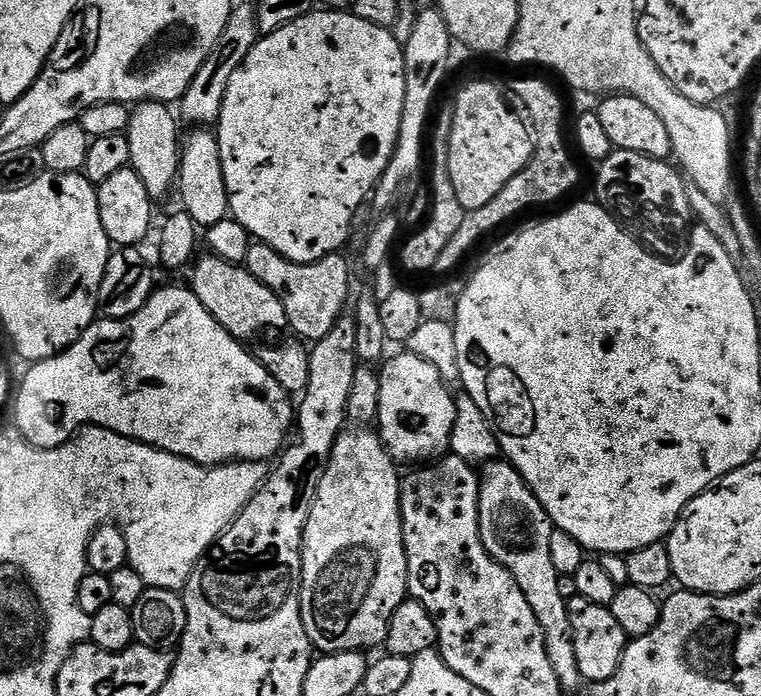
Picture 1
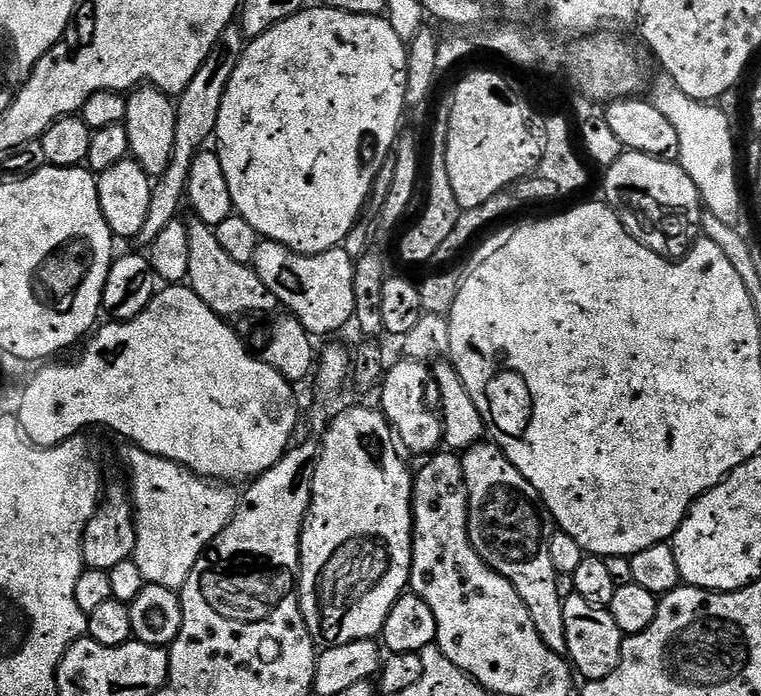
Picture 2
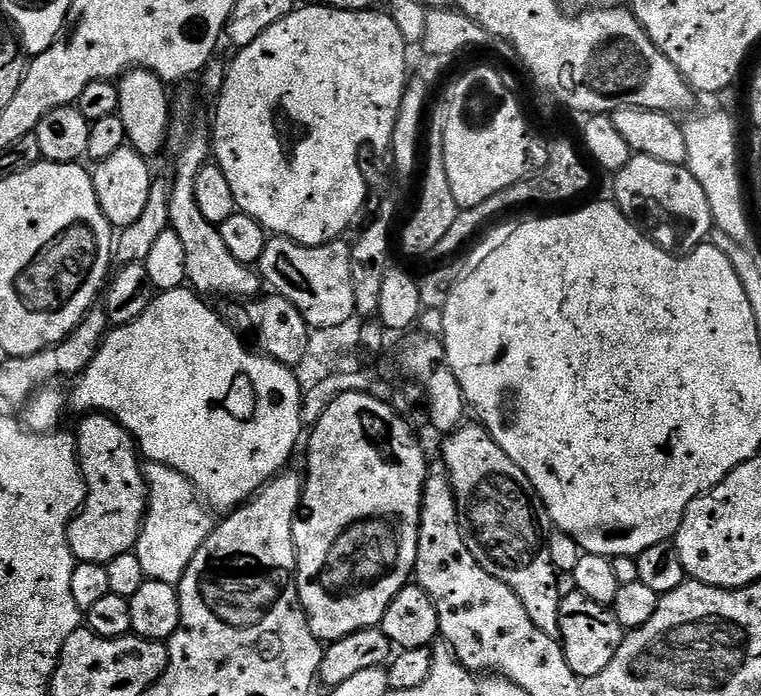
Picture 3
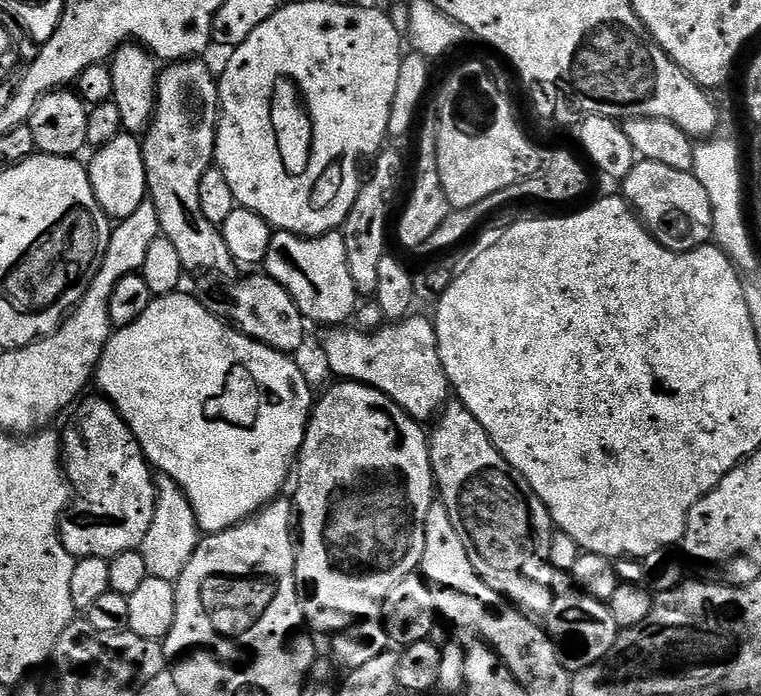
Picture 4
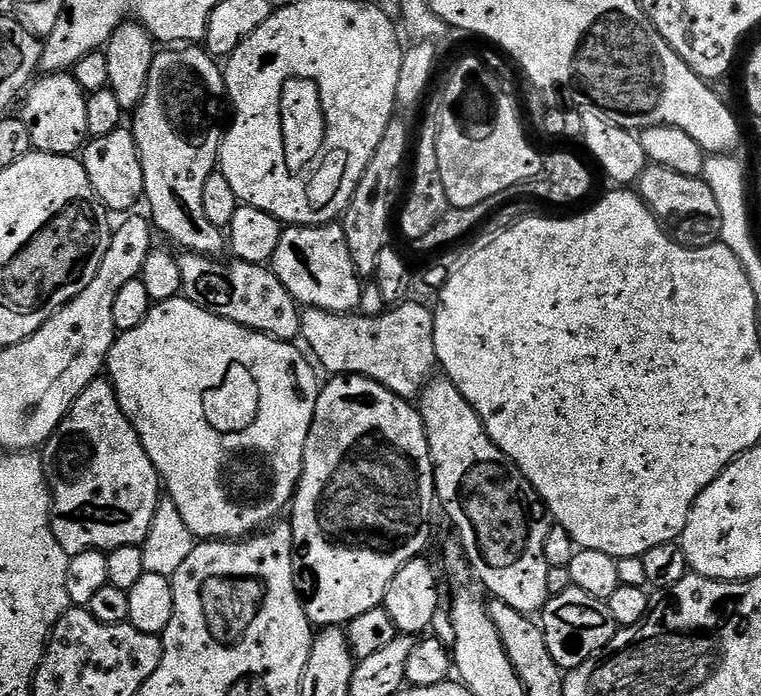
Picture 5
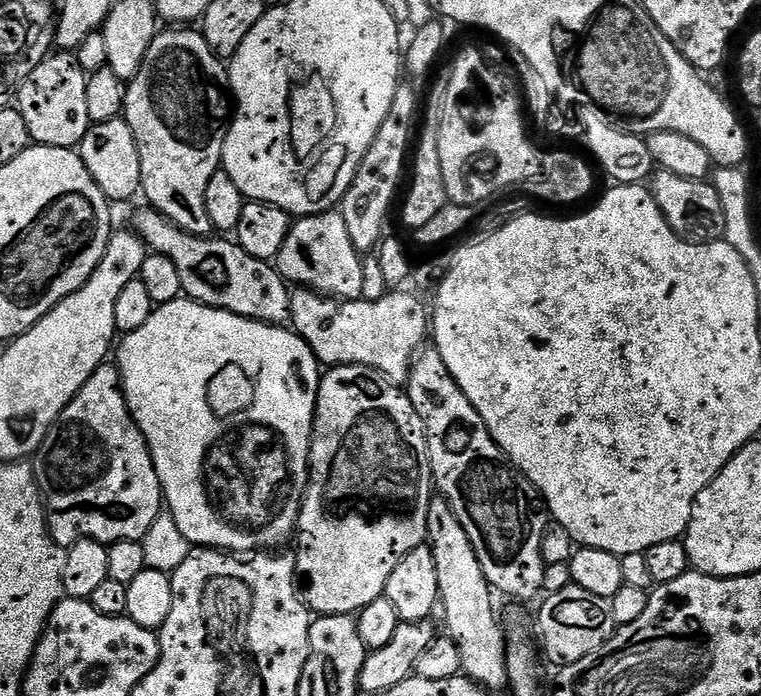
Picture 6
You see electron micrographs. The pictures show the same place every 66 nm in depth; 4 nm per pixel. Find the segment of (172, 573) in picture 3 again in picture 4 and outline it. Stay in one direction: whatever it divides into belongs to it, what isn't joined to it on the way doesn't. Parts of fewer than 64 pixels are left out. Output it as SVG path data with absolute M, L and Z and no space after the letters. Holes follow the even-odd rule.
M161 475L156 480L154 522L138 549L146 558L148 574L154 578L176 581L182 570L186 570L186 562L190 562L201 539L202 533L186 494L169 476Z

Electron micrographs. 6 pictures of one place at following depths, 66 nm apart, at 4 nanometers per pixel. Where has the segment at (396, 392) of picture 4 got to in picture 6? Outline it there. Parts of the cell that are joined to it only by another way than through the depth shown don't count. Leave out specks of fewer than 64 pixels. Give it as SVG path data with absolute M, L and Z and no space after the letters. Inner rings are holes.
M297 287L290 298L292 318L291 327L297 336L310 346L310 350L320 361L321 365L337 368L338 366L366 366L382 373L387 380L394 384L403 385L408 379L417 352L425 347L430 336L430 312L424 309L419 295L404 290L389 291L387 296L378 298L378 302L369 300L338 300L330 296L321 296L311 288Z

